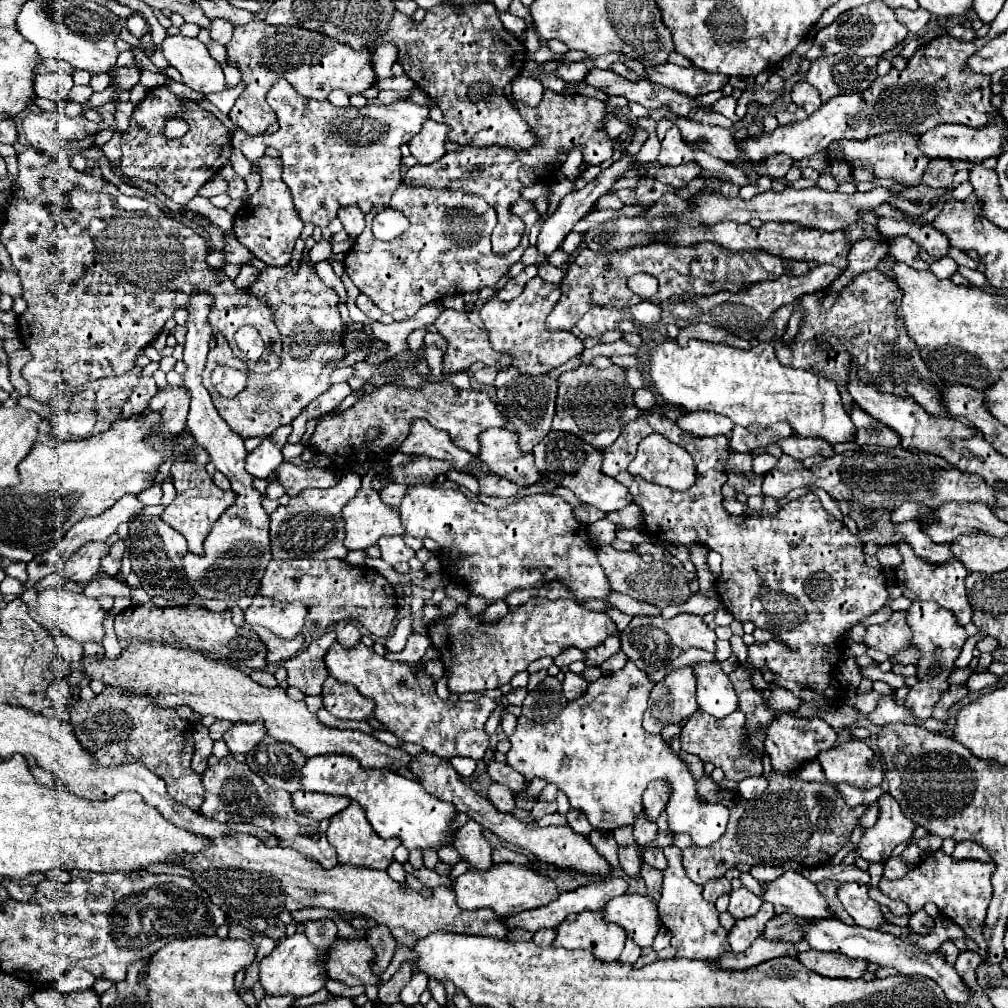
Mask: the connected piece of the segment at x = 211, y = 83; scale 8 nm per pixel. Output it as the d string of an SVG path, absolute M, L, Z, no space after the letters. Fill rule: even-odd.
M180 34L168 36L162 42L162 52L164 58L180 72L180 82L192 90L202 94L228 90L220 66L198 38L184 38Z

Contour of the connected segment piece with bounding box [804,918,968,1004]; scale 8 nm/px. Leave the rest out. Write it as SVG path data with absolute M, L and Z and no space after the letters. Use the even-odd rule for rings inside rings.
M838 918L820 920L816 924L804 924L804 930L806 930L806 940L810 942L810 946L814 950L840 952L840 954L846 954L850 958L864 958L864 960L880 964L880 966L894 966L894 968L900 970L900 974L928 976L944 990L944 994L948 996L950 1002L960 1004L960 1002L968 1000L968 992L964 992L964 982L960 980L960 976L956 976L954 966L948 964L938 952L922 954L922 952L918 952L918 948L914 944L900 942L900 938L896 938L892 934L884 934L884 932L878 932L878 930L860 928L860 926L846 926Z

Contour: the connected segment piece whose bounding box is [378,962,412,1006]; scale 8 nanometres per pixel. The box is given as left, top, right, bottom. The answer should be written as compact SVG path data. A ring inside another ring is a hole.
M402 962L400 968L398 968L398 972L378 988L378 998L380 998L380 1002L382 1002L382 1004L388 1004L388 1006L400 1002L400 992L402 992L402 988L408 984L410 976L412 976L410 964L404 964L404 962Z

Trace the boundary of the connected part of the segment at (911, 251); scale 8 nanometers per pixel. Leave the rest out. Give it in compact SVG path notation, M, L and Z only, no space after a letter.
M898 236L896 240L892 240L892 256L898 260L898 262L904 262L912 268L926 268L930 270L930 264L920 260L920 254L918 254L918 244L914 244L910 238L906 236Z

